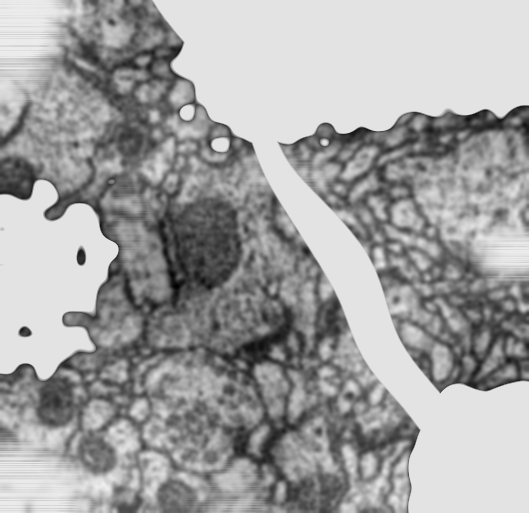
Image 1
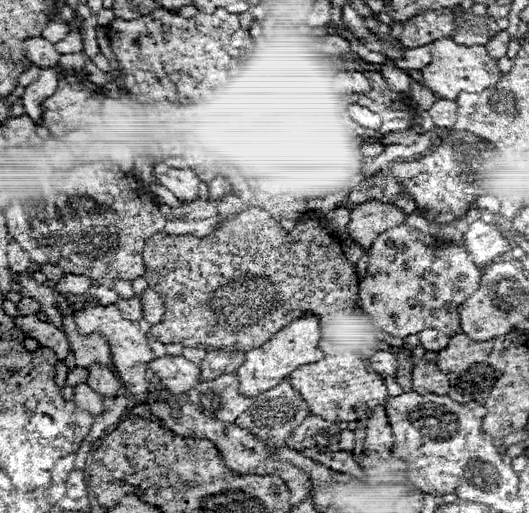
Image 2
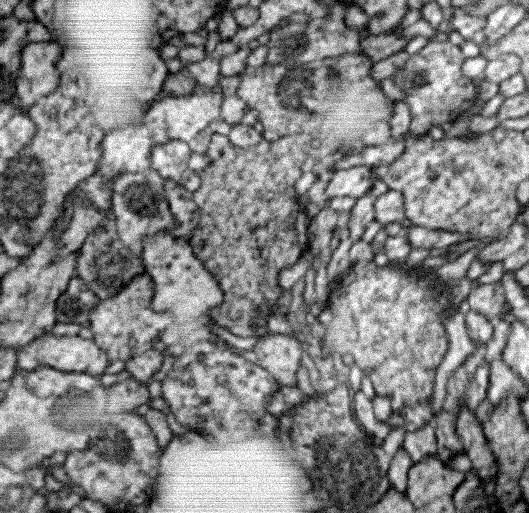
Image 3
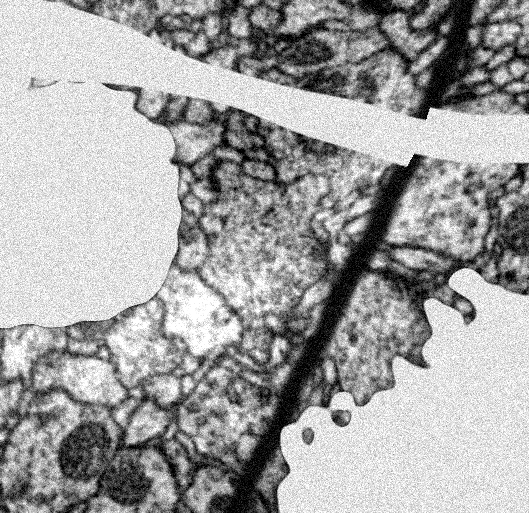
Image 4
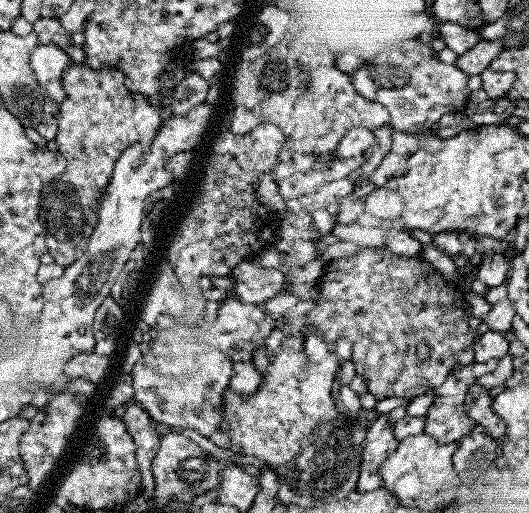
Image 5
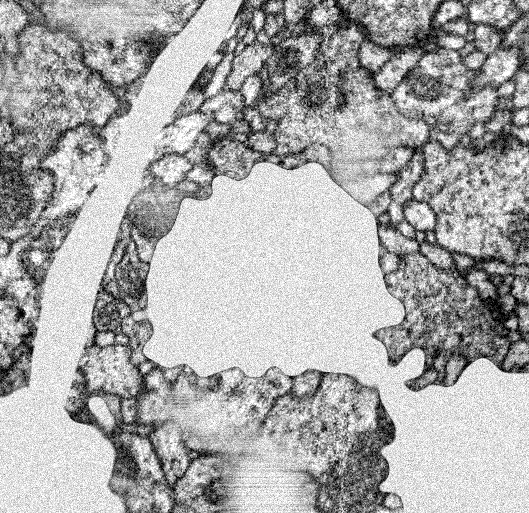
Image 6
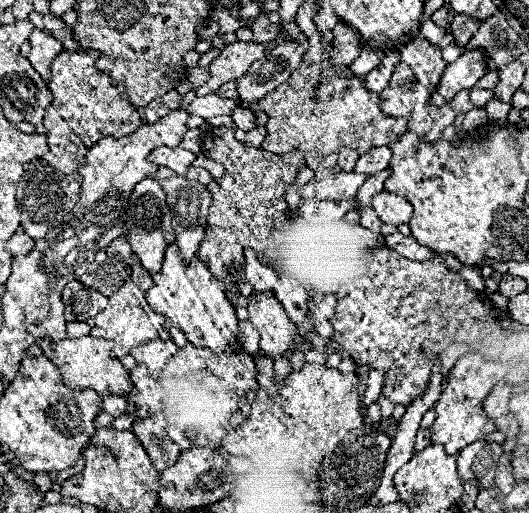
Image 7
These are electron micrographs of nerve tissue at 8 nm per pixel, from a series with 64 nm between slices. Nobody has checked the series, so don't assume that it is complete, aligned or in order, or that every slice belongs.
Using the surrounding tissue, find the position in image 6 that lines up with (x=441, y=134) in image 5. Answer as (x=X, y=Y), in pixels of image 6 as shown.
(x=468, y=149)

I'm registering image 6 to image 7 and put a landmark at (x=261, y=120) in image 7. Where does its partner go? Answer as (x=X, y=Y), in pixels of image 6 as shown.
(x=273, y=123)

